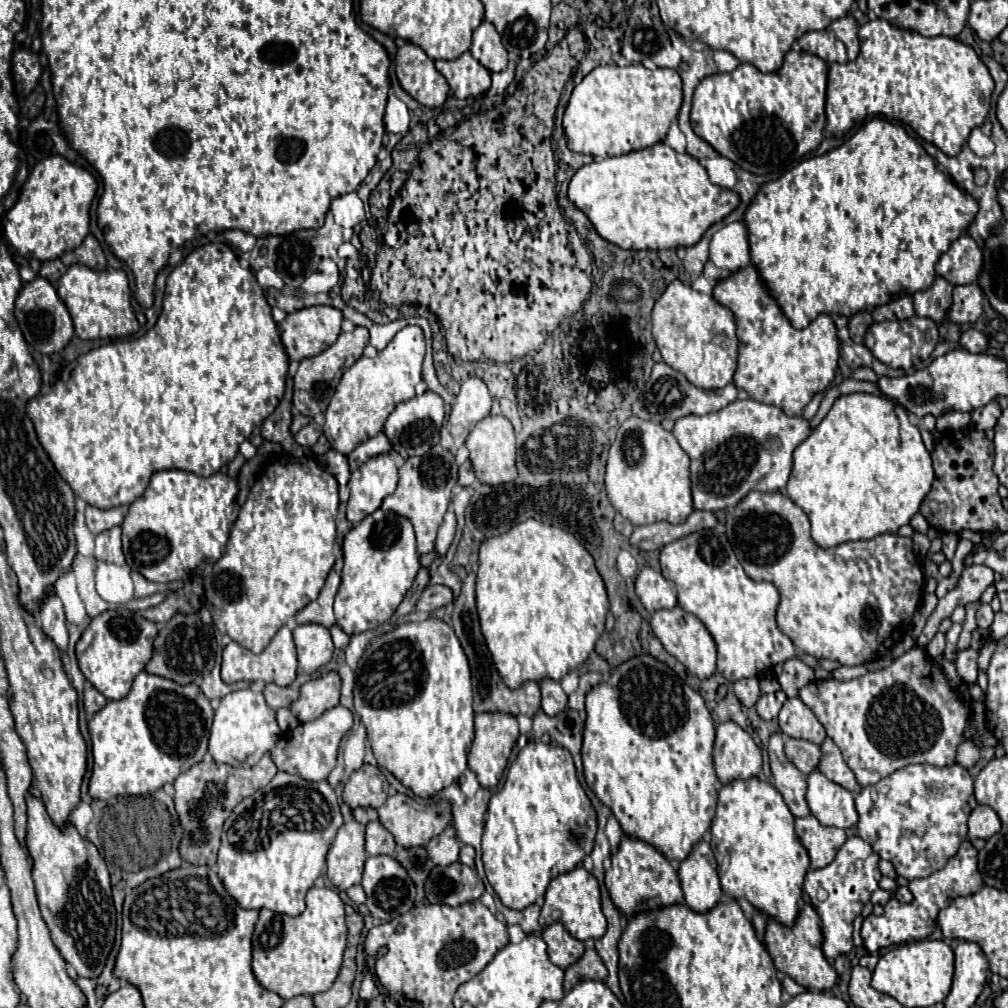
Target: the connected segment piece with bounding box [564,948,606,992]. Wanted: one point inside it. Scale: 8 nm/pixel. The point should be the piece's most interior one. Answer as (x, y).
(589, 967)

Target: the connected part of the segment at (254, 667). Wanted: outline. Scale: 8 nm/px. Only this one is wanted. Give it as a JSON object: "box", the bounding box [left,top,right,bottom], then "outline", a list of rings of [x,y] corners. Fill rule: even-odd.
{"box":[222,626,298,686],"outline":[[[282,626],[276,632],[276,636],[272,638],[272,642],[268,644],[268,648],[262,654],[254,654],[236,642],[230,642],[222,652],[222,680],[228,684],[238,682],[238,680],[248,680],[248,682],[264,680],[266,684],[274,682],[278,686],[288,686],[290,682],[294,682],[296,670],[298,670],[296,648],[294,648],[294,640],[292,640],[292,630],[288,626]]]}

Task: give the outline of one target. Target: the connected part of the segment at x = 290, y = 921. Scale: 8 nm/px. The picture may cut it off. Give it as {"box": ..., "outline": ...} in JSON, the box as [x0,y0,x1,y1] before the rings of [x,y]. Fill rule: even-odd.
{"box":[252,888,346,1000],"outline":[[[310,888],[306,894],[306,910],[300,916],[286,916],[262,908],[252,938],[252,970],[256,980],[284,1000],[306,994],[326,992],[342,968],[346,950],[346,916],[344,902],[336,890]]]}

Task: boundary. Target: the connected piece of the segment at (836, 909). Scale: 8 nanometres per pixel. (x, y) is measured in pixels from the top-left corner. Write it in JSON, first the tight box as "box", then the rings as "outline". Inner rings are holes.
{"box":[804,836,880,962],"outline":[[[852,836],[846,840],[846,844],[838,850],[832,864],[810,870],[806,874],[804,892],[810,896],[812,906],[816,908],[820,920],[822,920],[822,952],[828,958],[828,962],[834,962],[840,954],[846,954],[852,950],[852,922],[862,912],[864,902],[870,900],[872,892],[878,888],[880,870],[878,870],[878,854],[866,844],[862,838]]]}

